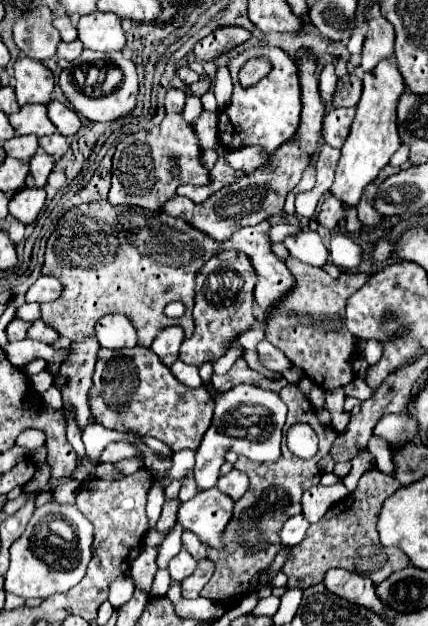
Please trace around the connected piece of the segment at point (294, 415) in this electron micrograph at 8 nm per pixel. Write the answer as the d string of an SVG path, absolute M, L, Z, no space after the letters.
M288 383L282 391L280 391L280 399L288 405L288 417L286 417L286 425L284 425L284 431L288 431L296 421L310 421L312 429L318 433L320 437L320 449L318 453L304 461L296 455L292 455L286 447L282 447L282 457L274 463L254 463L246 457L238 457L238 461L234 463L234 469L238 471L244 471L250 479L250 487L248 491L244 493L242 499L236 501L234 505L234 517L232 521L228 523L228 529L224 533L224 549L218 551L218 549L208 549L204 545L200 545L198 537L192 533L192 531L184 531L182 533L182 545L184 549L194 557L194 559L210 559L216 567L212 579L208 581L208 585L202 589L202 597L208 597L208 599L214 599L214 601L226 601L226 599L232 599L232 601L238 601L242 599L244 595L248 595L248 585L252 581L252 577L268 567L274 557L278 555L278 551L282 549L280 545L280 537L278 537L278 531L280 531L280 525L284 525L284 521L292 515L298 515L302 511L300 507L300 499L302 499L302 493L306 489L310 489L312 485L318 485L320 483L320 471L318 471L318 461L330 453L330 447L334 443L334 439L338 437L338 433L328 427L328 425L322 425L316 417L316 411L312 407L312 403L302 395L302 391L298 389L298 385L294 383Z

